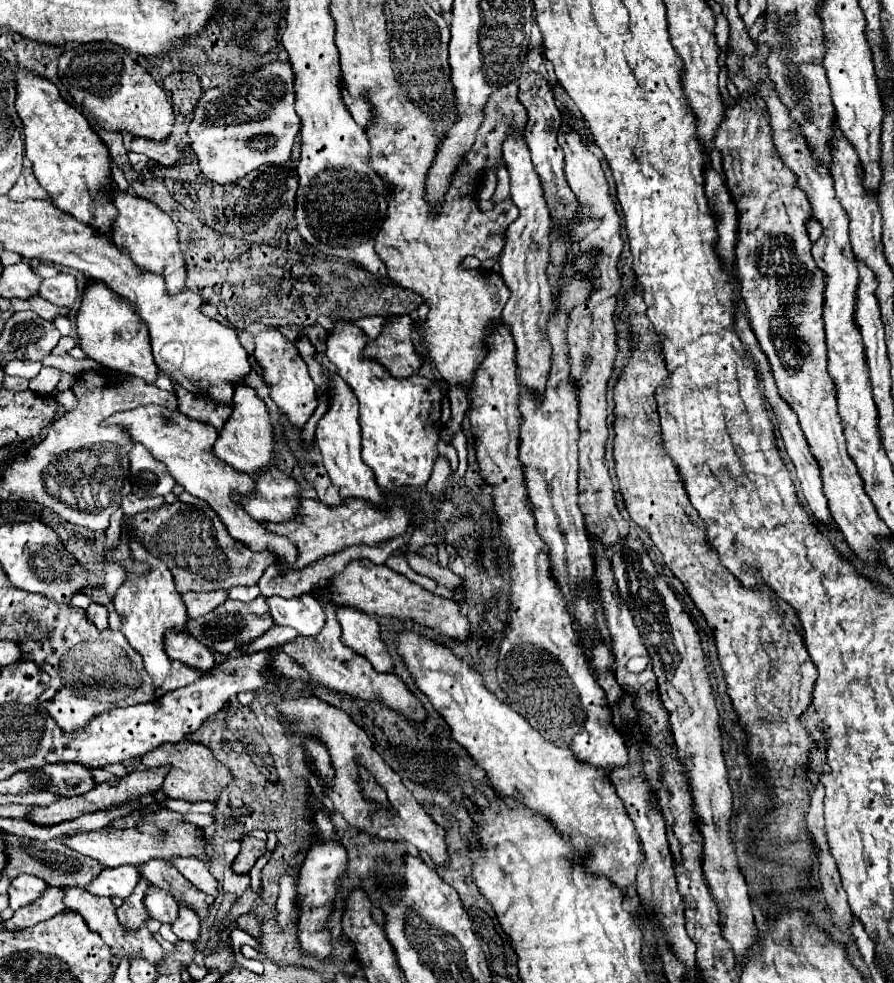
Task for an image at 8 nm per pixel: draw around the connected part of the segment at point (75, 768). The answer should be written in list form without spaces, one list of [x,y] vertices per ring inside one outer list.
[[[58,763],[58,765],[44,765],[40,771],[50,775],[48,791],[60,793],[62,797],[88,793],[96,787],[96,781],[92,777],[92,769],[80,767],[78,763]]]

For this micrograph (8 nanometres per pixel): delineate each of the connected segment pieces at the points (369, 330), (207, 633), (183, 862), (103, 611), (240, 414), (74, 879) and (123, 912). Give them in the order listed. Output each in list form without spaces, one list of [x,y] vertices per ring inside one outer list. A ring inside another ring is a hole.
[[[376,315],[376,317],[362,317],[362,319],[354,321],[354,323],[356,323],[370,339],[376,339],[376,337],[380,335],[384,323],[386,323],[386,317],[380,317],[380,315]]]
[[[256,597],[254,601],[234,601],[234,599],[226,599],[220,607],[216,607],[216,611],[210,611],[208,615],[202,615],[198,619],[190,619],[186,623],[186,629],[192,631],[192,635],[196,639],[200,639],[210,651],[218,651],[218,653],[230,653],[234,651],[238,645],[246,645],[250,641],[254,641],[256,637],[260,637],[264,631],[268,631],[274,625],[274,619],[268,611],[268,603],[266,597]]]
[[[186,857],[186,859],[176,859],[172,861],[172,865],[192,883],[196,885],[200,891],[204,891],[206,895],[212,895],[212,897],[218,897],[218,881],[216,877],[208,871],[208,865],[206,861],[202,859],[196,859],[196,857]]]
[[[92,603],[88,609],[88,619],[98,627],[98,629],[108,629],[108,609],[100,603]]]
[[[240,383],[236,387],[232,417],[226,421],[224,429],[220,431],[220,435],[214,443],[214,453],[224,463],[234,467],[236,471],[244,471],[252,477],[262,475],[264,471],[268,471],[270,465],[274,465],[276,443],[274,443],[274,435],[272,435],[272,425],[268,421],[268,409],[266,409],[264,401],[256,395],[256,391],[250,389],[248,385]]]
[[[10,833],[4,839],[6,839],[6,853],[8,853],[8,865],[4,873],[10,879],[14,879],[20,873],[28,873],[28,875],[36,875],[44,879],[48,885],[54,885],[54,887],[86,889],[88,883],[92,883],[92,879],[96,879],[96,875],[100,875],[102,871],[102,863],[96,863],[96,859],[92,857],[78,855],[78,851],[72,851],[70,847],[64,847],[62,839],[40,843],[40,841],[32,841],[28,837],[16,837]]]
[[[140,879],[140,883],[134,887],[132,895],[124,899],[124,905],[116,909],[118,921],[126,933],[140,931],[148,921],[148,911],[144,911],[144,895],[146,895],[148,883],[146,879]]]

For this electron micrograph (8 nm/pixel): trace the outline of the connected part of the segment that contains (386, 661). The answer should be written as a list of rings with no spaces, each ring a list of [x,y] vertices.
[[[336,607],[336,617],[342,625],[342,643],[354,653],[366,657],[380,673],[394,671],[394,659],[380,637],[380,625],[372,615],[352,611],[350,607]]]

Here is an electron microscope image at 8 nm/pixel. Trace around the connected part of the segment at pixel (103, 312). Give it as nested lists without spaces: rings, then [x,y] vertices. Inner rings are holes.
[[[94,279],[88,281],[82,305],[76,315],[76,325],[78,325],[80,347],[90,359],[94,359],[96,363],[104,365],[110,371],[132,375],[152,385],[156,383],[160,369],[152,359],[146,325],[136,317],[132,305],[114,295],[114,291],[110,291],[104,283]]]

